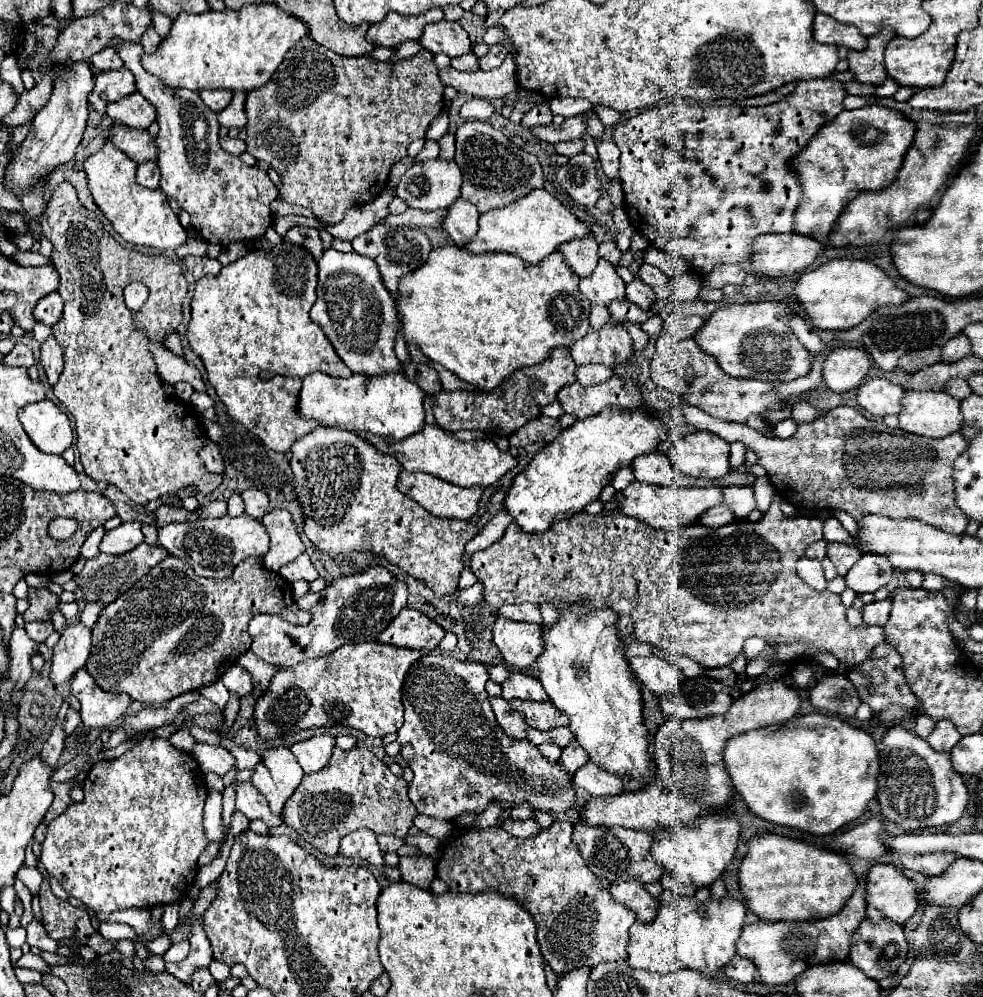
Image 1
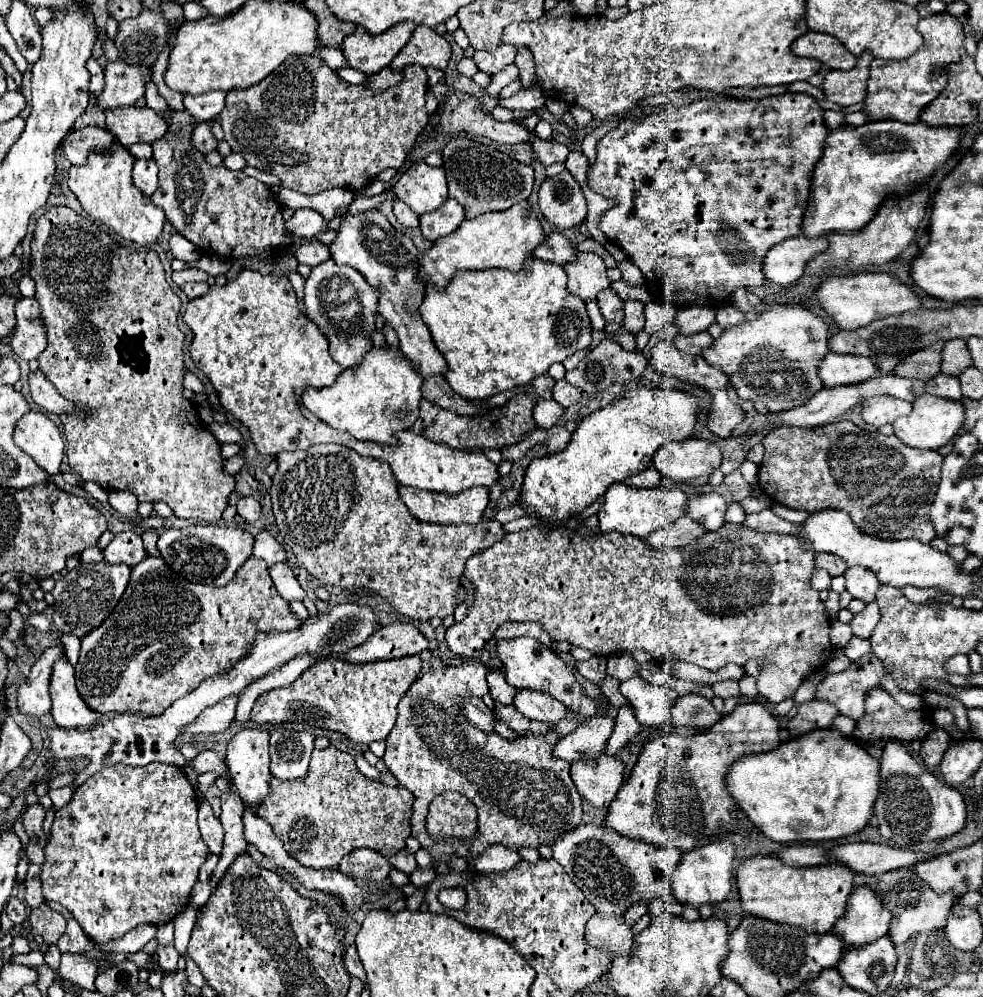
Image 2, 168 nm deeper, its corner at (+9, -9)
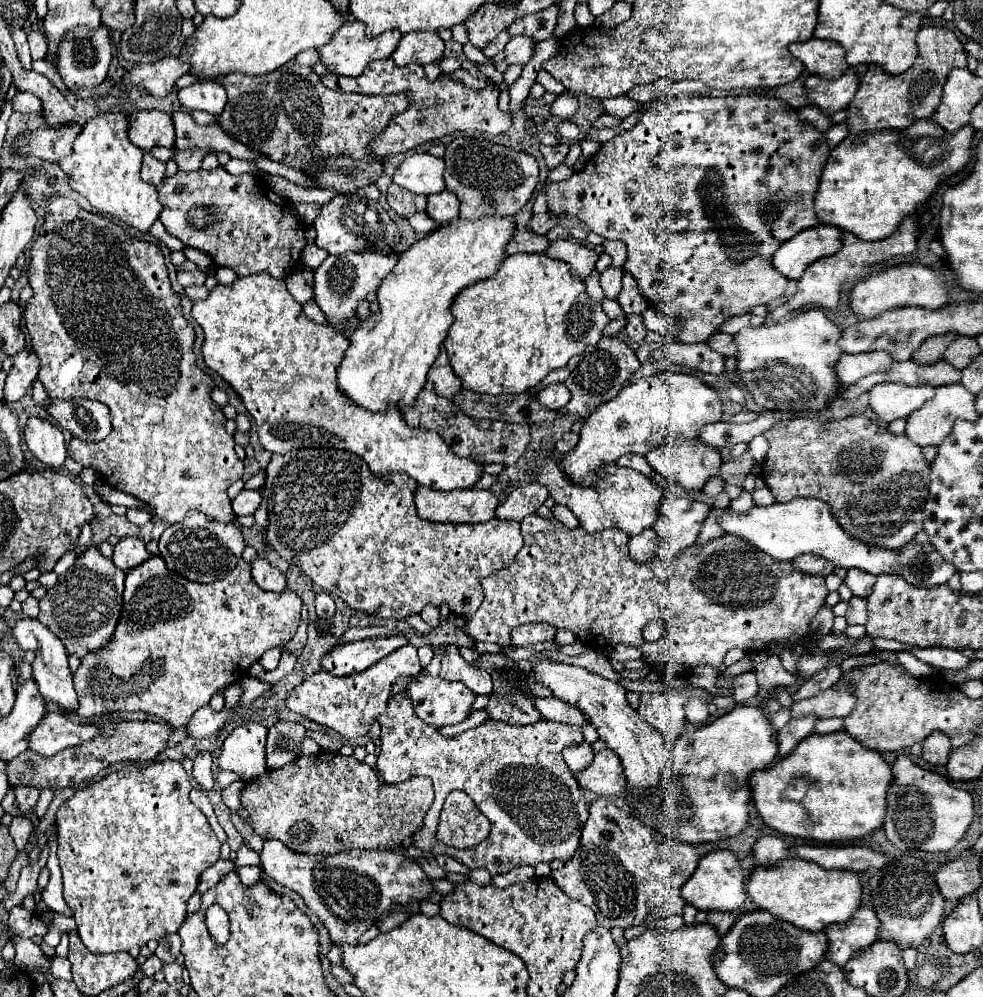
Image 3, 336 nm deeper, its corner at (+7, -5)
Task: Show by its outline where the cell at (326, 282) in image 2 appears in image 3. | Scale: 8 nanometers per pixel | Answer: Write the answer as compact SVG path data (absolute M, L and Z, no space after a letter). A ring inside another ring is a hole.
M373 249L367 251L349 251L341 255L329 255L315 271L315 303L321 307L321 311L327 315L329 323L337 329L343 329L343 321L355 315L355 309L361 299L367 297L367 293L377 291L379 283L393 271L397 265L399 255L397 253L379 253Z

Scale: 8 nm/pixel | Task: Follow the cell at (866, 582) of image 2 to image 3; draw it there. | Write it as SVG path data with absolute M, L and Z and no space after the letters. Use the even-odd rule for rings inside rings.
M849 569L849 571L847 571L847 577L845 577L843 583L853 591L853 595L857 595L857 597L865 597L865 595L869 595L869 591L873 589L875 575L869 575L869 573L865 573L865 571L857 571L857 569Z

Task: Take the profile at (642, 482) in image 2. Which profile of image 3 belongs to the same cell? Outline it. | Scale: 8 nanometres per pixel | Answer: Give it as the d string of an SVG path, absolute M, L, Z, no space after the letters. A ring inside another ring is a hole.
M625 455L625 457L619 457L615 463L617 463L619 467L633 469L633 471L645 475L645 477L651 477L651 475L653 475L653 471L651 471L651 467L649 467L649 463L645 461L643 455Z

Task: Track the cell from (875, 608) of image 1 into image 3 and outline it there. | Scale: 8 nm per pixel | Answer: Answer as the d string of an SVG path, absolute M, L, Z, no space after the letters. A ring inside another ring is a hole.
M851 597L849 609L845 613L845 619L849 625L865 625L867 623L867 607L863 597Z

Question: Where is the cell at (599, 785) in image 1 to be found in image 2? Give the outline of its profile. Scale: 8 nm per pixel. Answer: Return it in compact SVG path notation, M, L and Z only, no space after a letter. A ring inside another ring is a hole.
M601 755L593 761L571 763L571 779L583 799L595 807L609 807L623 783L623 763Z

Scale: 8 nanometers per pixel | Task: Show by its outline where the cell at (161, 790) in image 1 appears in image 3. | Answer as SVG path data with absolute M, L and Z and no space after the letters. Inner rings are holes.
M155 761L149 767L141 767L141 769L133 767L133 765L123 767L111 775L103 777L101 781L77 791L73 797L69 797L59 807L55 823L59 827L57 857L59 857L59 865L61 865L61 873L63 873L63 899L65 899L67 907L73 911L73 919L77 923L79 937L91 953L107 955L107 953L129 951L133 947L143 947L151 939L161 939L167 933L175 933L179 929L179 925L183 923L183 919L187 915L187 911L185 911L187 901L197 891L201 873L219 859L219 847L221 847L221 841L217 839L217 835L209 827L205 815L189 801L189 791L191 791L191 781L189 781L189 775L185 773L185 769L181 767L181 763L177 763L177 761Z

